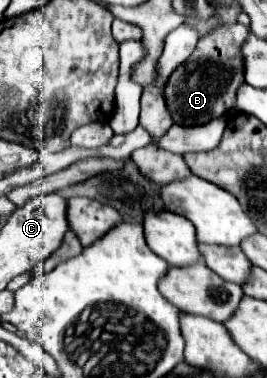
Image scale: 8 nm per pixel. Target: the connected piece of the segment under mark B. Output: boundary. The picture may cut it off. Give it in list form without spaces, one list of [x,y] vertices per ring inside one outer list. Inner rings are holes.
[[[233,23],[233,25],[221,25],[207,37],[199,39],[187,63],[177,67],[177,71],[171,75],[165,89],[167,105],[175,123],[203,125],[233,109],[235,93],[239,85],[243,85],[245,81],[241,45],[245,43],[247,33],[249,33],[249,27],[241,23]]]

